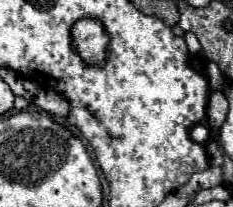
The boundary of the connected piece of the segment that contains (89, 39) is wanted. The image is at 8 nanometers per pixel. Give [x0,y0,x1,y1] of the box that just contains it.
[71,20,109,64]

